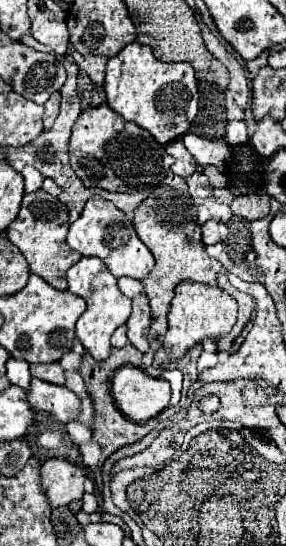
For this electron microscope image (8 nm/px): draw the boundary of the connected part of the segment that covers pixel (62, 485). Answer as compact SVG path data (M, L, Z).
M49 458L41 466L43 490L49 496L51 508L65 506L69 502L81 500L85 490L85 474L79 466L67 462L65 458Z

